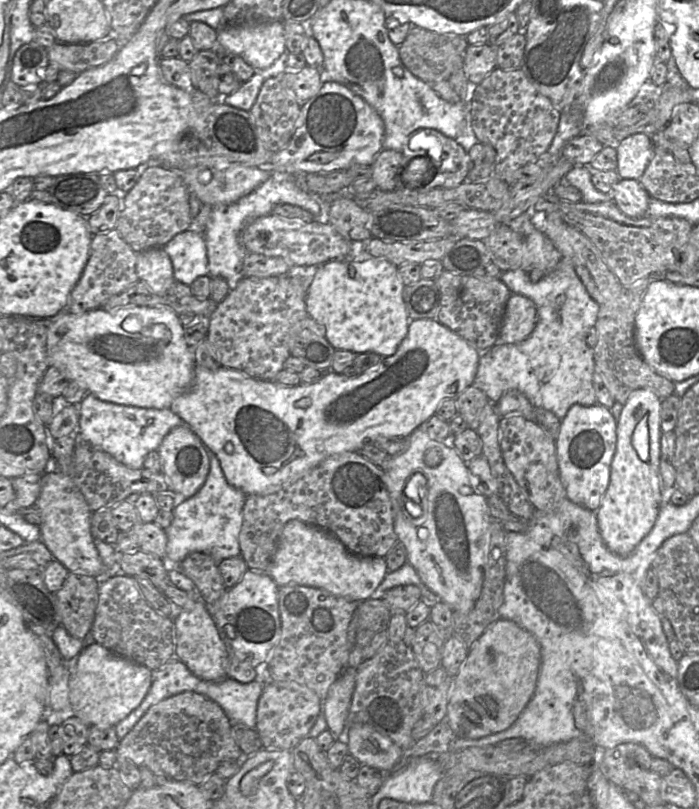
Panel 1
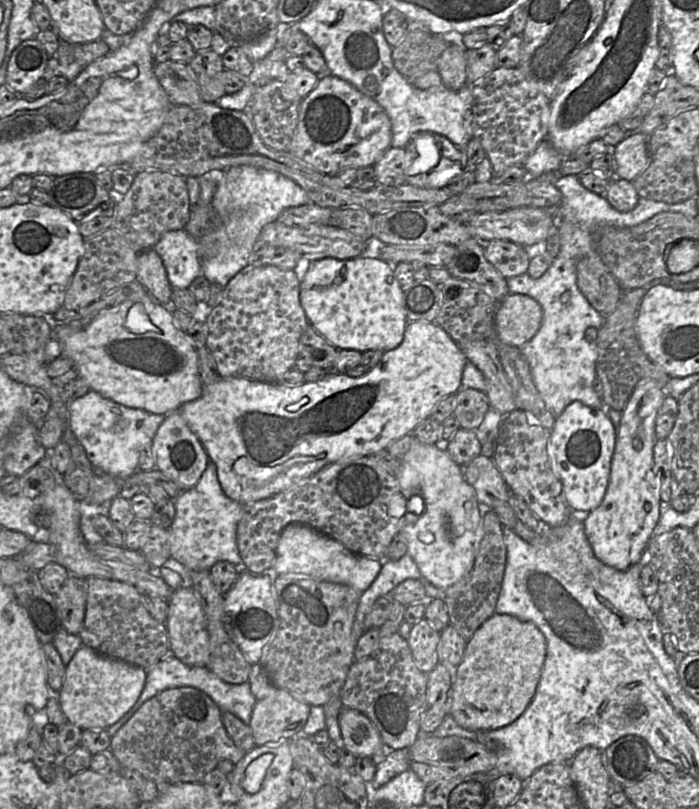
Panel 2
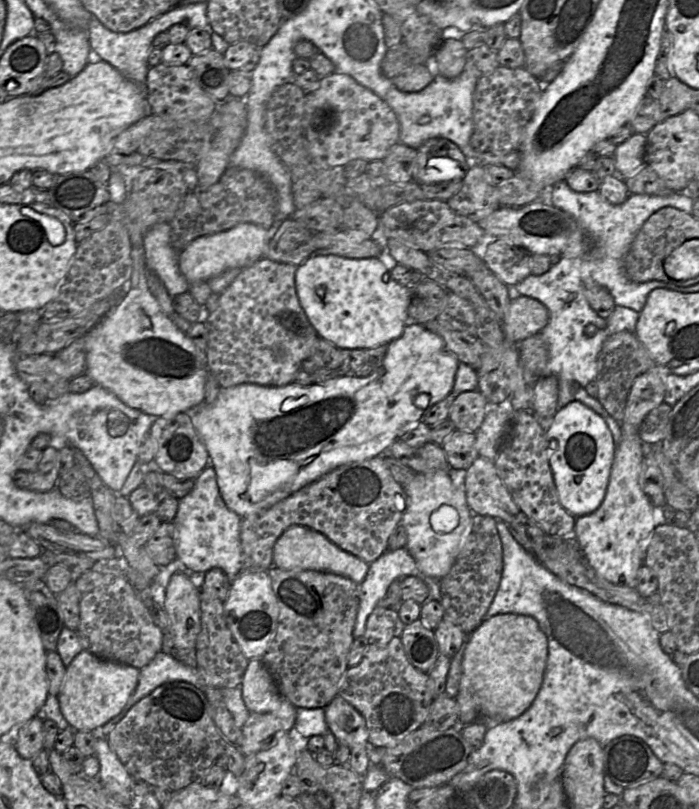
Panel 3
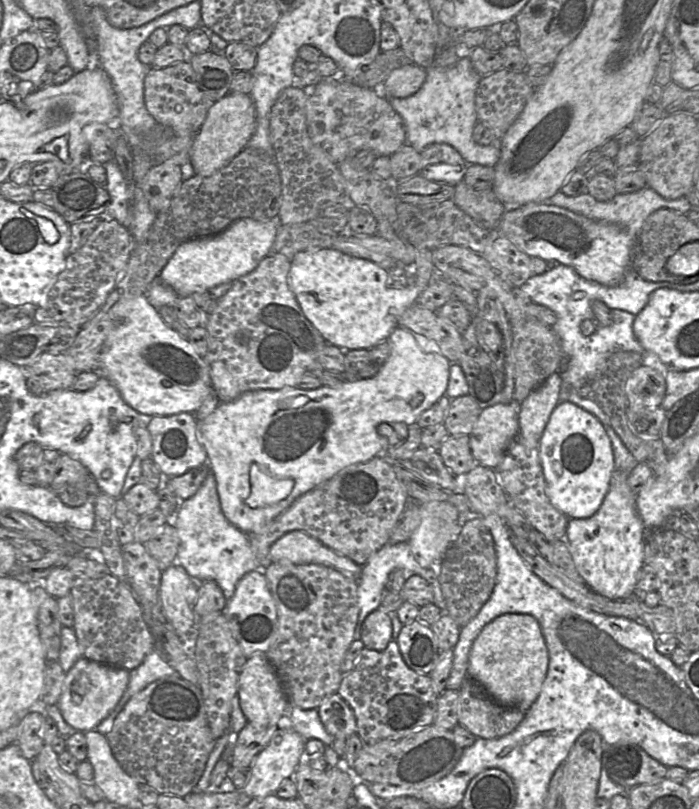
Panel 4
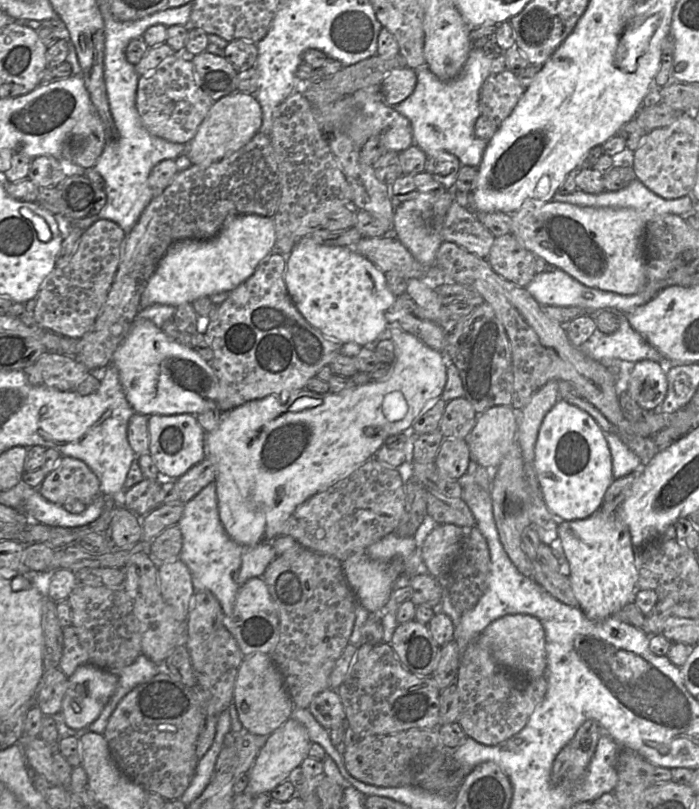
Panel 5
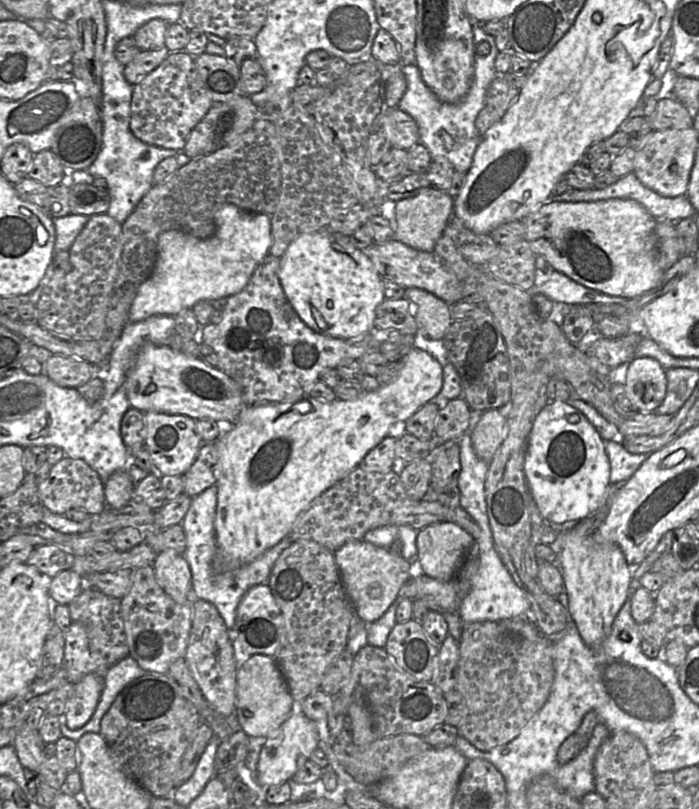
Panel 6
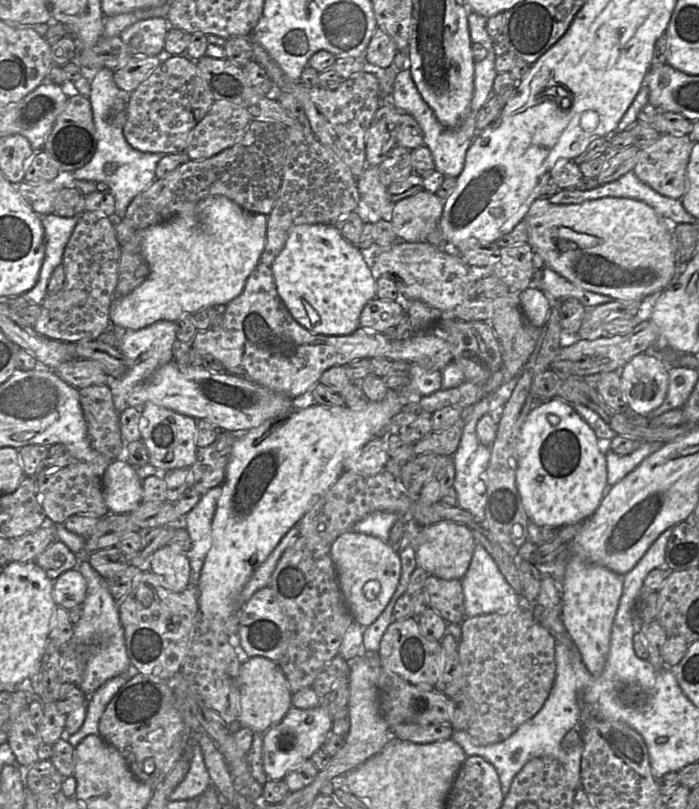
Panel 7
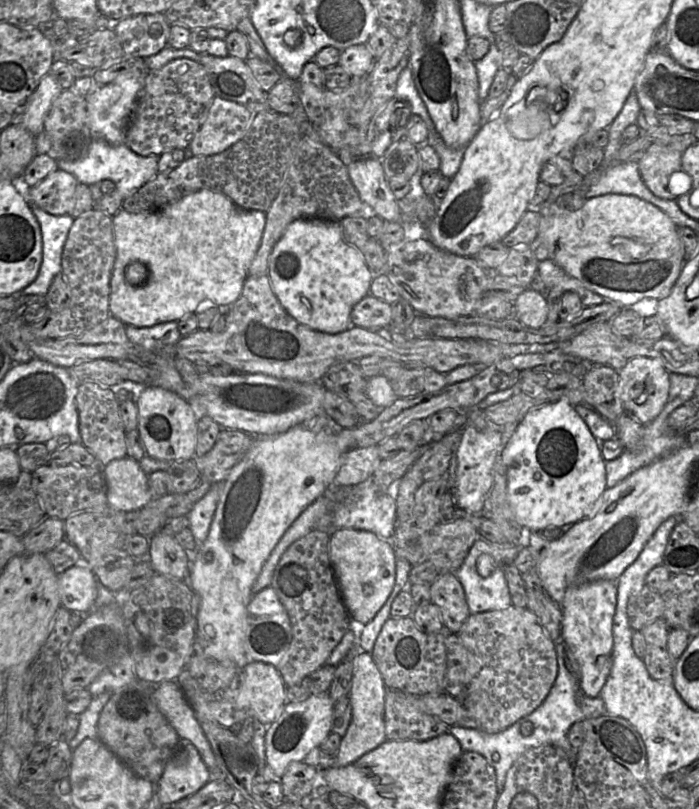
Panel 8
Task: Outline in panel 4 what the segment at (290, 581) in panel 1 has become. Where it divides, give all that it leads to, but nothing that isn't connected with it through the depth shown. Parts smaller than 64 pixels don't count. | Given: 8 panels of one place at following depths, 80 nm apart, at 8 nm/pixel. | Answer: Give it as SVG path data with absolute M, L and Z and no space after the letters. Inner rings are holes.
M294 530L276 540L270 547L272 561L287 560L295 564L321 564L335 568L359 580L362 566L331 550L305 532Z

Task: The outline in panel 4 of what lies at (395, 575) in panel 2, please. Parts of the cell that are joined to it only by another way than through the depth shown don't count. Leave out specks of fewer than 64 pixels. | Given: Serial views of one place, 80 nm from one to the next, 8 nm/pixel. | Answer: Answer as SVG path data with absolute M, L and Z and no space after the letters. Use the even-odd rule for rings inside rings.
M388 542L373 553L362 566L357 582L359 616L354 640L361 639L361 629L365 618L380 607L386 593L386 582L395 569L403 569L407 578L411 575L422 575L423 567L415 560L408 542Z

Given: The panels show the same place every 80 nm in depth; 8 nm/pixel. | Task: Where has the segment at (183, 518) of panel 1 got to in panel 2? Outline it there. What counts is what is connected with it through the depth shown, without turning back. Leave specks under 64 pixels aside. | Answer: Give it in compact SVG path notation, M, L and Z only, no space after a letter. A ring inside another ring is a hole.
M209 460L205 471L195 486L183 491L176 499L175 516L169 531L171 558L191 571L210 570L218 561L228 561L243 567L238 544L237 526L242 505L228 498L218 481L216 465Z

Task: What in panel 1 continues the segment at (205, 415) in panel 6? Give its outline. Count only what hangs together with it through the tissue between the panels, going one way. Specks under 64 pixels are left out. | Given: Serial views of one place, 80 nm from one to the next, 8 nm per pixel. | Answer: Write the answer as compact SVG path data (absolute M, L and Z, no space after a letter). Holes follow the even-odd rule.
M127 306L117 310L97 308L81 314L63 311L48 320L48 366L59 368L70 381L79 383L88 393L102 401L142 408L170 408L173 400L193 382L194 348L186 343L178 314L169 307Z

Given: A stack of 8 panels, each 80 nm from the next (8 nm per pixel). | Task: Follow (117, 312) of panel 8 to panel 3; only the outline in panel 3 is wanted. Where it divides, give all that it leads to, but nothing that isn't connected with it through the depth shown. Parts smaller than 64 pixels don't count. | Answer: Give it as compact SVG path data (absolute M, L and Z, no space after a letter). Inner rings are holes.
M241 223L226 231L195 239L179 252L179 268L189 283L208 281L231 268L244 269L261 259L270 241L267 229Z

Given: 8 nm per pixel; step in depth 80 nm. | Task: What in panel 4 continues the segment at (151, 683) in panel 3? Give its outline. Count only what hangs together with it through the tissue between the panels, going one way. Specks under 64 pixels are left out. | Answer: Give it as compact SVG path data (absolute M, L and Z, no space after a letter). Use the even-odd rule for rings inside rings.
M156 650L149 653L137 668L129 671L129 674L129 683L123 696L111 713L95 728L103 735L111 730L115 718L133 695L158 679L178 675L175 669Z

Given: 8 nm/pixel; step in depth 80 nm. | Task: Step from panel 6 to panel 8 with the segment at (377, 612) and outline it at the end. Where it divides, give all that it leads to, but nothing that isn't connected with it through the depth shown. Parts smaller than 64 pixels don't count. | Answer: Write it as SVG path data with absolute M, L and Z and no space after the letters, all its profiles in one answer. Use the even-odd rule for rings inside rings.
M341 528L330 537L330 561L352 623L357 627L366 625L385 604L395 585L397 556L392 544L370 531Z

